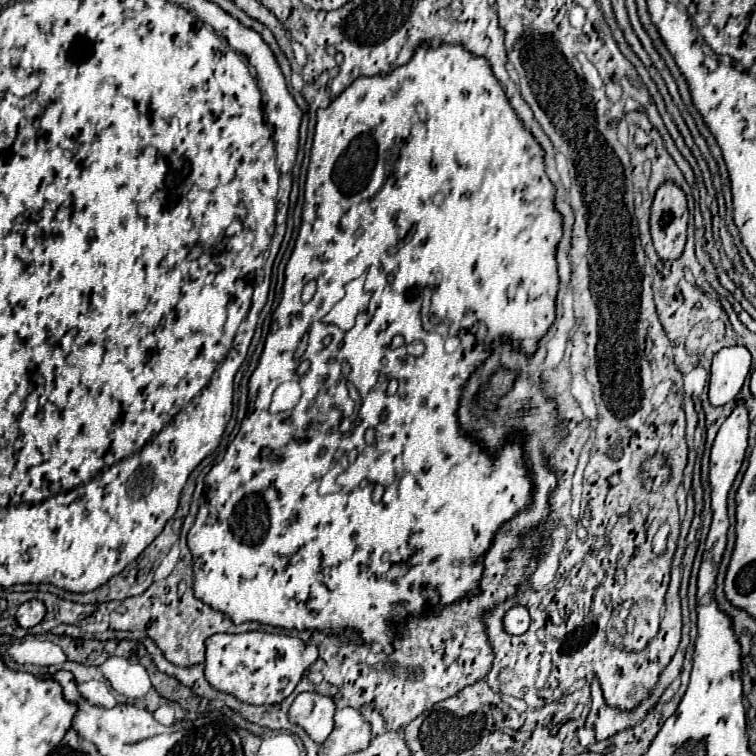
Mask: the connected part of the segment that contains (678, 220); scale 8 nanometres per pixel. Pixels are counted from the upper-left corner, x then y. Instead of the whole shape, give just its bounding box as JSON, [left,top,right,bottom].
[650,182,688,260]

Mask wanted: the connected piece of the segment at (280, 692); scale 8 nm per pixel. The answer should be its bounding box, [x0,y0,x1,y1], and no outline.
[206,632,318,706]

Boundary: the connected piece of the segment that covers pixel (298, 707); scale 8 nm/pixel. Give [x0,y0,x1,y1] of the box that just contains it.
[288,692,336,744]

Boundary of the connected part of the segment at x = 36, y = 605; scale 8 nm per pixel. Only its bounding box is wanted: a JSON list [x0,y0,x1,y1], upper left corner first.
[16,600,46,630]

